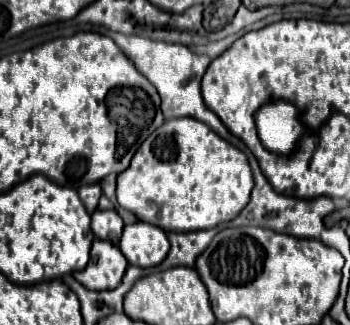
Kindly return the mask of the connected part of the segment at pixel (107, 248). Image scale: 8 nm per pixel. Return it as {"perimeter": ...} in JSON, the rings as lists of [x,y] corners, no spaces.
{"perimeter":[[[95,239],[91,247],[89,265],[83,271],[77,271],[75,279],[91,291],[115,289],[121,283],[125,269],[127,269],[127,259],[119,251],[119,247],[109,241]]]}

